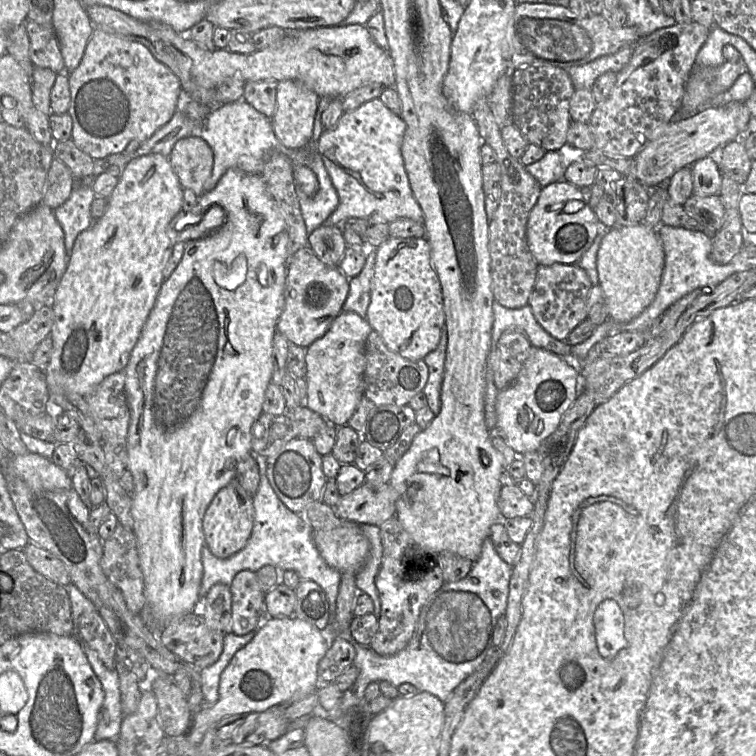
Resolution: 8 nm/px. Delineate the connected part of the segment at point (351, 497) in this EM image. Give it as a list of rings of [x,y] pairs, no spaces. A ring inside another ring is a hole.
[[[364,482],[351,493],[340,497],[334,509],[343,520],[380,526],[396,516],[397,498],[398,493],[389,483],[374,487]]]

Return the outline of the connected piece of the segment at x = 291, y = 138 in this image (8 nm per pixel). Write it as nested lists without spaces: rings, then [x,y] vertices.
[[[278,81],[276,110],[271,120],[276,137],[285,147],[298,150],[312,141],[319,98],[299,82]]]

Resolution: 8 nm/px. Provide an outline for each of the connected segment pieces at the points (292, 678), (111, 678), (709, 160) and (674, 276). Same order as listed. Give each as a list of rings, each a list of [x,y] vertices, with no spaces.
[[[267,617],[256,630],[254,637],[232,657],[220,676],[219,699],[212,705],[202,706],[193,715],[186,733],[192,744],[200,744],[206,731],[222,718],[233,714],[262,712],[288,700],[298,700],[320,688],[318,664],[328,650],[328,644],[320,629],[315,625],[297,618]]]
[[[82,637],[81,644],[104,691],[104,701],[99,711],[94,740],[100,741],[107,739],[116,741],[119,737],[121,723],[124,719],[118,672],[117,670],[109,670],[100,660],[97,652],[91,649]]]
[[[711,155],[695,161],[691,169],[694,195],[704,197],[719,193],[722,175]]]
[[[660,224],[658,233],[663,245],[665,264],[660,285],[653,301],[629,322],[617,323],[608,318],[603,323],[597,325],[592,334],[587,338],[590,339],[592,347],[609,334],[650,328],[667,308],[686,294],[696,289],[701,289],[704,292],[715,287],[730,275],[739,272],[730,263],[719,264],[711,259],[711,238],[700,230]]]

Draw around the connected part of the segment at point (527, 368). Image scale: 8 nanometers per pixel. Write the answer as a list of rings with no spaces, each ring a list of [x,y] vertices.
[[[531,345],[529,355],[523,364],[523,367],[517,377],[517,380],[510,387],[504,390],[500,390],[496,399],[497,426],[504,432],[508,445],[518,454],[525,454],[527,452],[537,451],[541,442],[556,430],[565,411],[575,400],[576,386],[577,371],[572,366],[570,366],[565,360],[563,360],[560,356],[556,355],[555,353]]]

